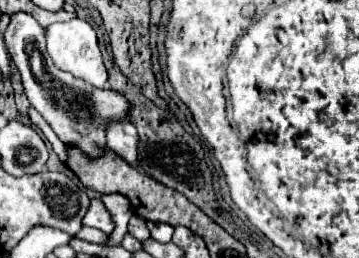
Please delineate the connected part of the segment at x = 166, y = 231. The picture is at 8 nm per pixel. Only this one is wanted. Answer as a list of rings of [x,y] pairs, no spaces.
[[[148,222],[148,230],[150,230],[150,236],[158,242],[170,242],[174,232],[174,228],[164,222]]]

